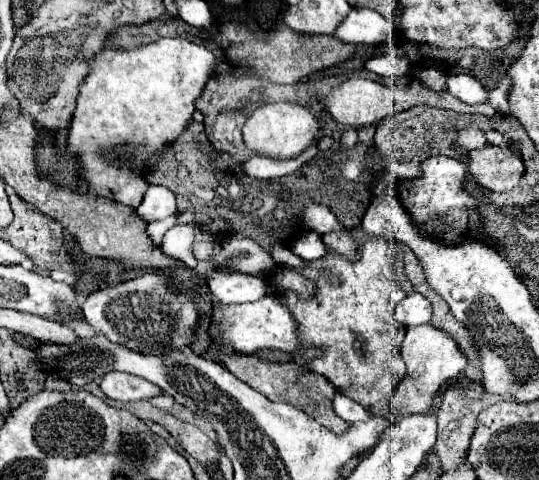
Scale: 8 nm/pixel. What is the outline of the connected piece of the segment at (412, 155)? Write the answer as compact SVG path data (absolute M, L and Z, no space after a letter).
M416 106L398 114L392 114L388 118L384 118L378 128L376 128L376 136L374 142L380 148L380 152L384 154L388 168L392 172L396 172L396 176L400 180L412 180L416 176L420 176L420 162L428 156L436 156L436 154L444 154L450 158L466 158L468 150L464 150L452 136L452 128L480 128L482 132L488 130L500 130L502 134L508 132L508 118L504 114L494 114L490 116L482 116L482 114L458 114L458 112L450 112L450 110L442 110L442 108L430 108L430 106Z

